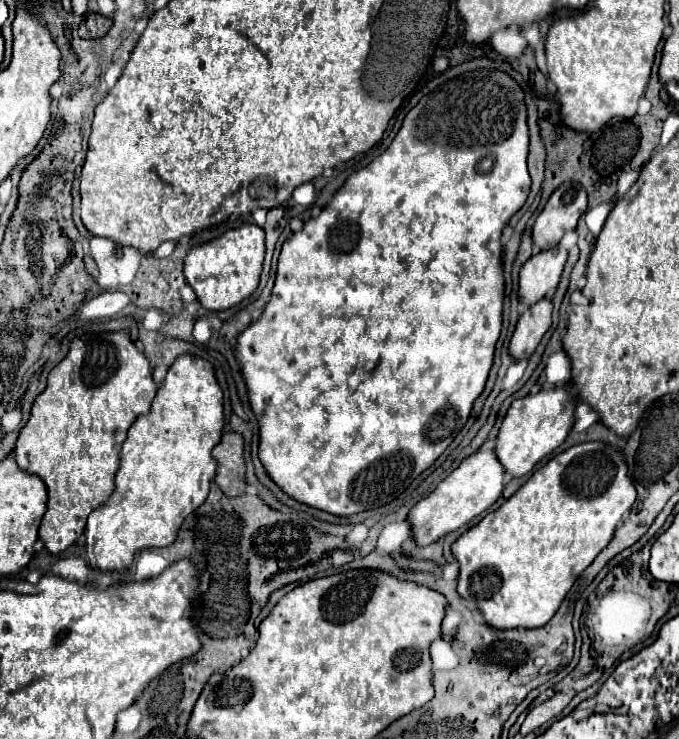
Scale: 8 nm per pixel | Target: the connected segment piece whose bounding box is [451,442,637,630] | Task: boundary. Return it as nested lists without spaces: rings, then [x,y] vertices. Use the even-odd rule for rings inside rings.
[[[585,442],[555,454],[509,500],[451,546],[459,562],[459,596],[475,598],[477,610],[491,628],[545,626],[581,572],[609,544],[635,496],[617,448]]]

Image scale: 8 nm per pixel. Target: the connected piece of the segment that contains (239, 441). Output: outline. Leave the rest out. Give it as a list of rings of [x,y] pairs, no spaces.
[[[227,432],[221,442],[213,448],[217,462],[215,482],[225,496],[239,496],[245,492],[245,460],[243,460],[243,438],[237,432]]]

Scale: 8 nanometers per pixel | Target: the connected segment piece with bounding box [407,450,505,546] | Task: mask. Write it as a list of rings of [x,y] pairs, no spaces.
[[[481,450],[465,458],[445,480],[439,482],[439,486],[423,500],[419,500],[409,516],[407,522],[411,524],[411,534],[417,546],[429,546],[443,538],[445,534],[465,526],[469,520],[485,512],[503,492],[503,480],[505,470],[499,464],[493,450]]]

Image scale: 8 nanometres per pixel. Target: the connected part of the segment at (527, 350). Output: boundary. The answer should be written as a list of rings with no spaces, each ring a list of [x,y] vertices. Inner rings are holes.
[[[545,298],[541,300],[541,304],[533,304],[533,308],[519,316],[517,328],[509,342],[509,354],[515,360],[529,358],[535,352],[539,340],[551,326],[551,310],[553,310],[551,298]]]

